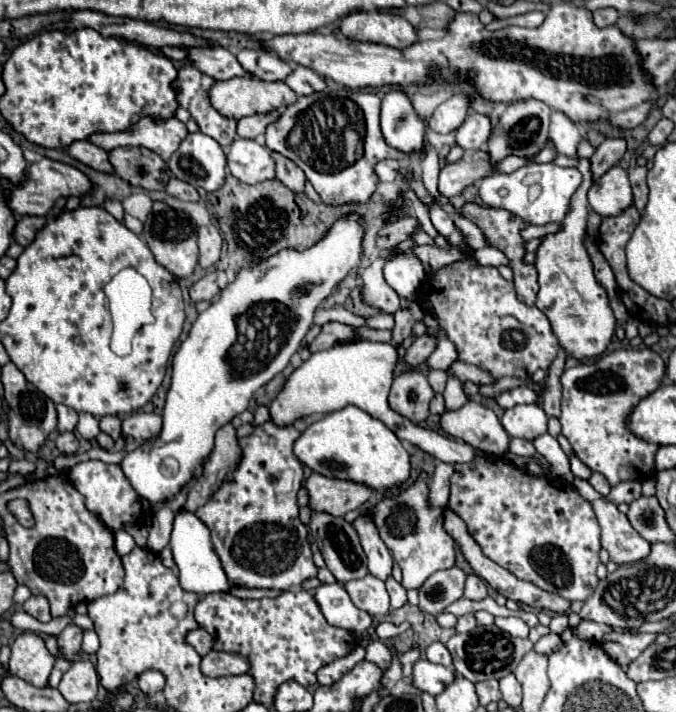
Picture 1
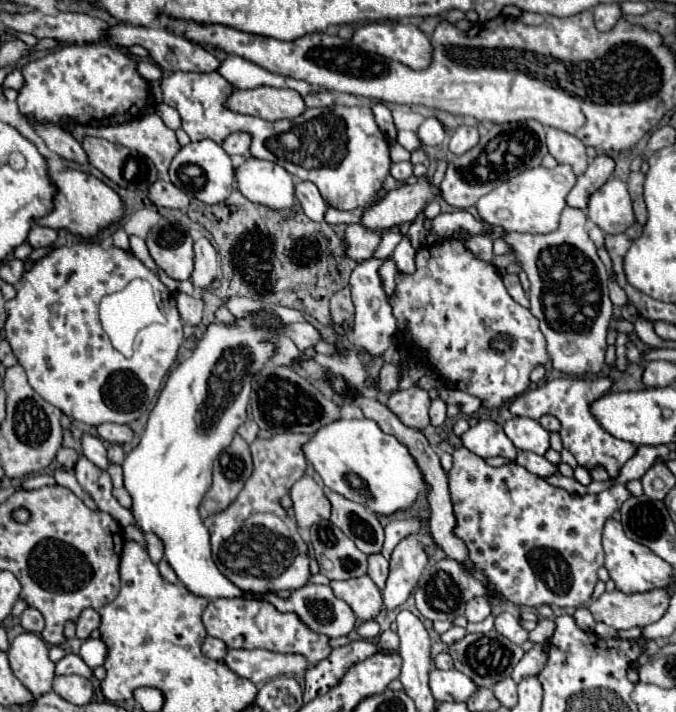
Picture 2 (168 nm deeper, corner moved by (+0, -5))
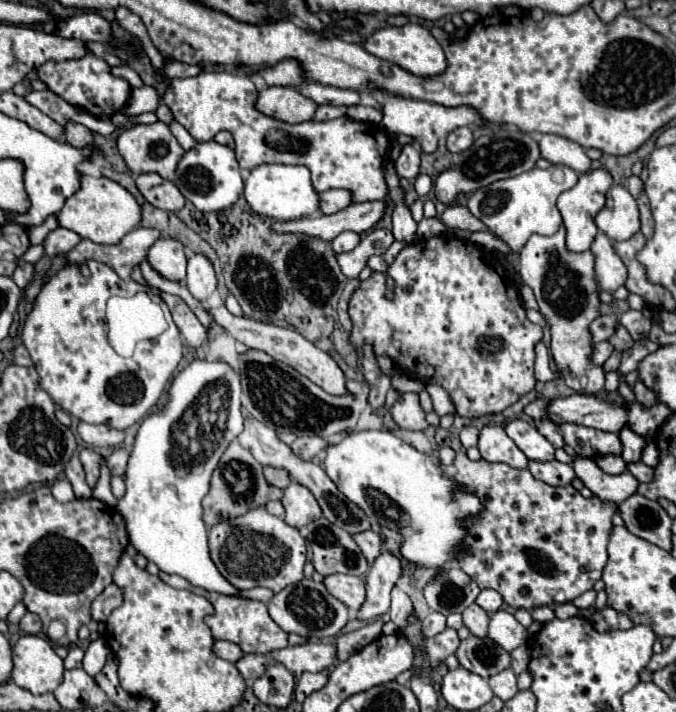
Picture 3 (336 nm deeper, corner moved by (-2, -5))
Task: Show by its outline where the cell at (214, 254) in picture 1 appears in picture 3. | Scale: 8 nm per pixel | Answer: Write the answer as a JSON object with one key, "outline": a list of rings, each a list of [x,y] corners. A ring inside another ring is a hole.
{"outline":[[[200,253],[188,259],[186,287],[198,301],[206,301],[216,291],[216,273],[212,269],[212,263]]]}

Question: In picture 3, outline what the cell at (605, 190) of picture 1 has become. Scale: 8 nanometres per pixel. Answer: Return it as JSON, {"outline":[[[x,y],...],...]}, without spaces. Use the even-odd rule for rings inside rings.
{"outline":[[[622,185],[606,193],[606,205],[596,215],[596,225],[612,241],[626,241],[640,231],[640,213],[634,197]]]}

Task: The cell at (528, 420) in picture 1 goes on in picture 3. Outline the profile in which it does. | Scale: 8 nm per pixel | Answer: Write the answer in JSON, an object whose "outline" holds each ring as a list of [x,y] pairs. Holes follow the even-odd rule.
{"outline":[[[522,419],[510,421],[506,425],[506,433],[528,459],[532,461],[552,461],[554,459],[552,443],[546,437],[542,437],[532,423],[522,421]]]}

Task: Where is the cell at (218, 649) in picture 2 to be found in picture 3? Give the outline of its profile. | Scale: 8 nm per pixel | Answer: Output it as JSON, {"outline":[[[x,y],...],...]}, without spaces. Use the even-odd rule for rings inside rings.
{"outline":[[[216,641],[216,643],[214,643],[214,653],[216,653],[220,659],[226,659],[226,661],[230,661],[230,663],[238,663],[238,661],[244,657],[244,651],[242,651],[238,645],[230,643],[230,641]]]}

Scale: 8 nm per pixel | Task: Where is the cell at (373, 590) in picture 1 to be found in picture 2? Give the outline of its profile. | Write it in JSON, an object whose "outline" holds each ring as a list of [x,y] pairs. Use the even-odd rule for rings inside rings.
{"outline":[[[368,575],[348,581],[332,581],[330,587],[338,599],[344,599],[352,607],[360,621],[374,619],[382,611],[380,589]]]}

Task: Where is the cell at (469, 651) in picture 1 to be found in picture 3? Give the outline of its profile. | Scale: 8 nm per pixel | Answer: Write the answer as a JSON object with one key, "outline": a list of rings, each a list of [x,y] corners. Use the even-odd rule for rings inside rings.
{"outline":[[[468,637],[460,641],[456,657],[464,669],[484,679],[510,667],[510,653],[504,651],[494,641],[490,641],[490,637],[484,637],[484,639]]]}

